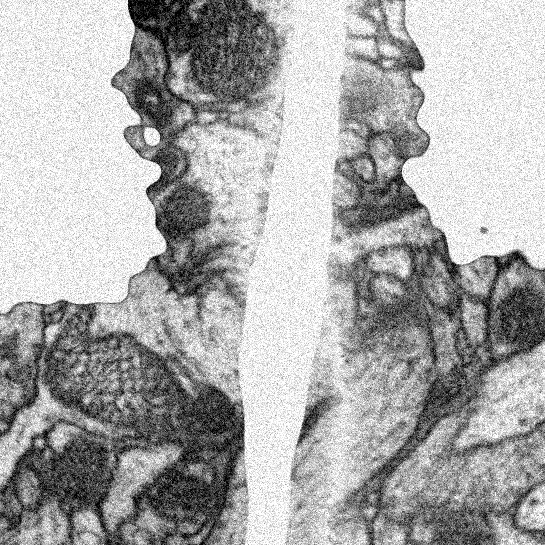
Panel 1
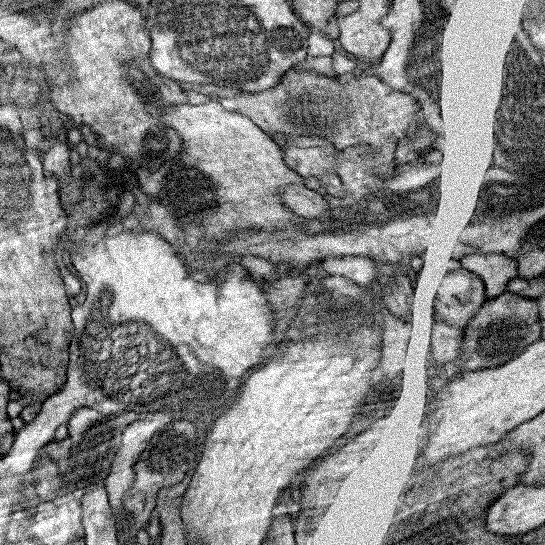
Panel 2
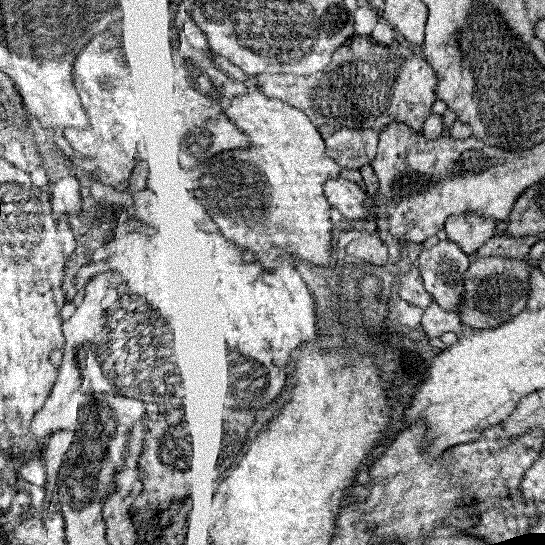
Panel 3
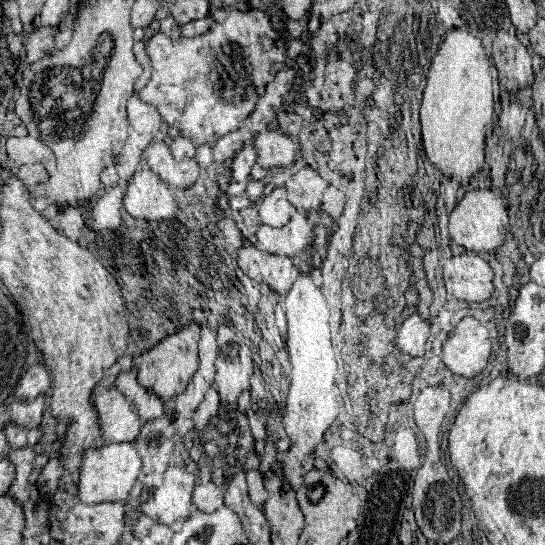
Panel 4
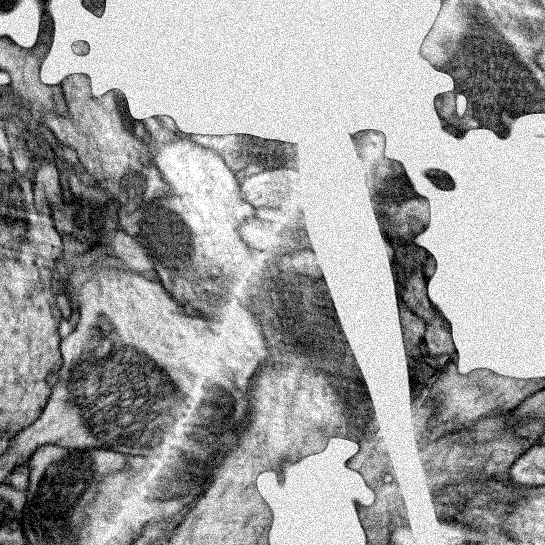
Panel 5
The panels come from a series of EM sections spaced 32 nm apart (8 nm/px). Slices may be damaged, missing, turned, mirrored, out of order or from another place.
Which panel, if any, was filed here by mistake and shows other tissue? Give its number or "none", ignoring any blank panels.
4

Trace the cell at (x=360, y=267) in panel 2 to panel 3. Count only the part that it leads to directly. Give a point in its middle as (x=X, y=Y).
(x=370, y=248)

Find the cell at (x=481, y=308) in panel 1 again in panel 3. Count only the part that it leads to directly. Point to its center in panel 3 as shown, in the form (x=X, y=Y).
(x=438, y=320)

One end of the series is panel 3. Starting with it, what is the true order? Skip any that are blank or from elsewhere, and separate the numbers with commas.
3, 5, 2, 1

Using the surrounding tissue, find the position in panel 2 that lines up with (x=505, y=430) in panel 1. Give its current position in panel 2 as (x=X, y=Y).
(x=473, y=438)

